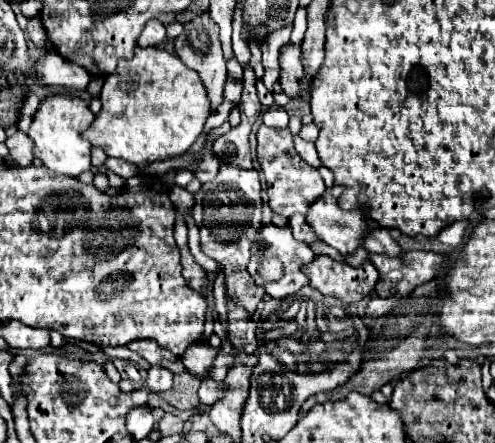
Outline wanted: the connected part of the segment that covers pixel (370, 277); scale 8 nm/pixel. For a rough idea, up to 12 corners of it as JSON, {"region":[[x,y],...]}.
{"region":[[315,256],[311,288],[345,304],[371,298],[379,272]]}

